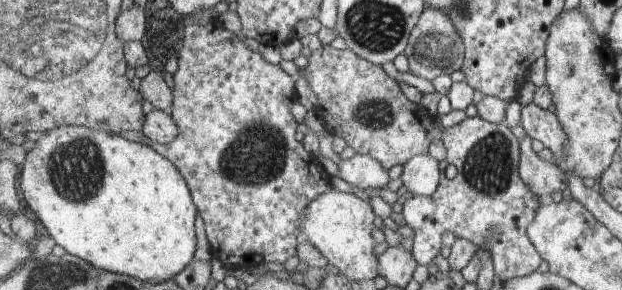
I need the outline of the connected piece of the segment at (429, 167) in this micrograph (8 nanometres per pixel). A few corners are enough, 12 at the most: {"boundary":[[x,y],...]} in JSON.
{"boundary":[[430,153],[404,166],[402,183],[415,196],[432,196],[441,167]]}

